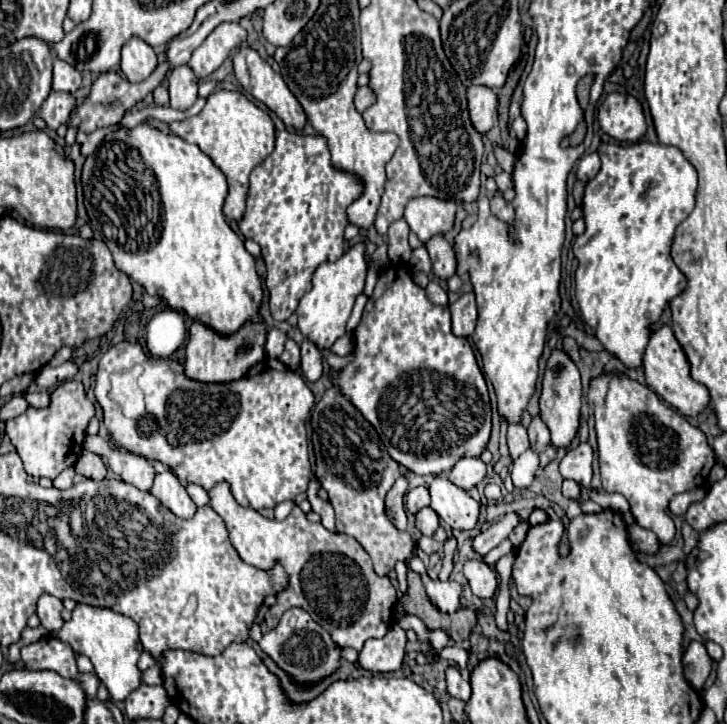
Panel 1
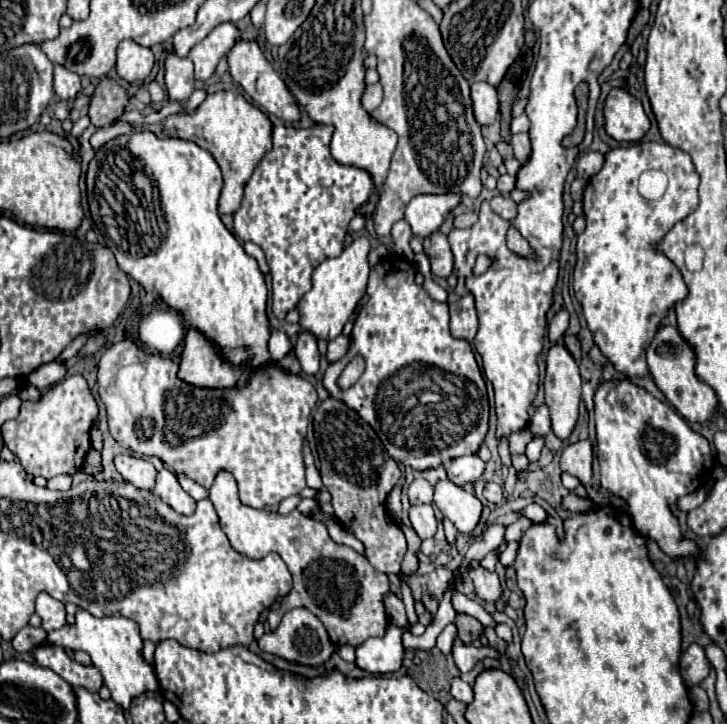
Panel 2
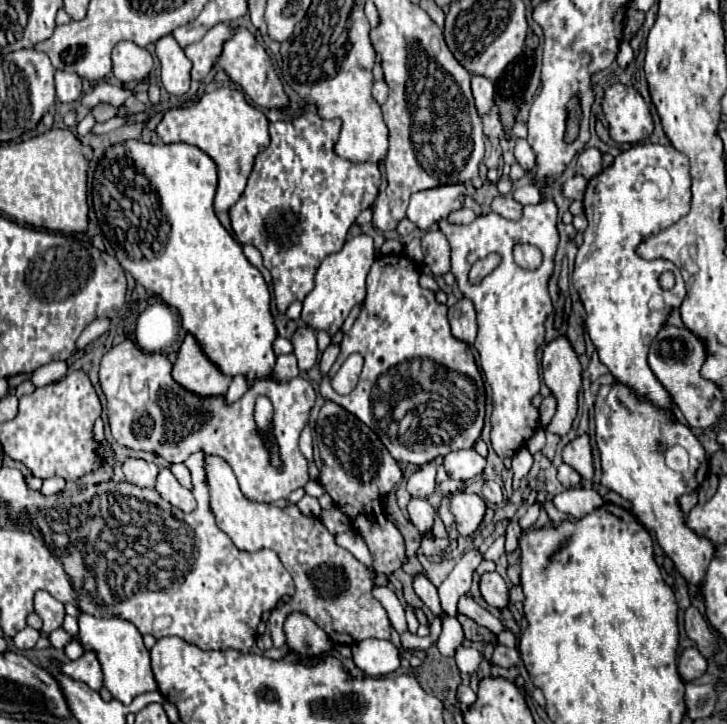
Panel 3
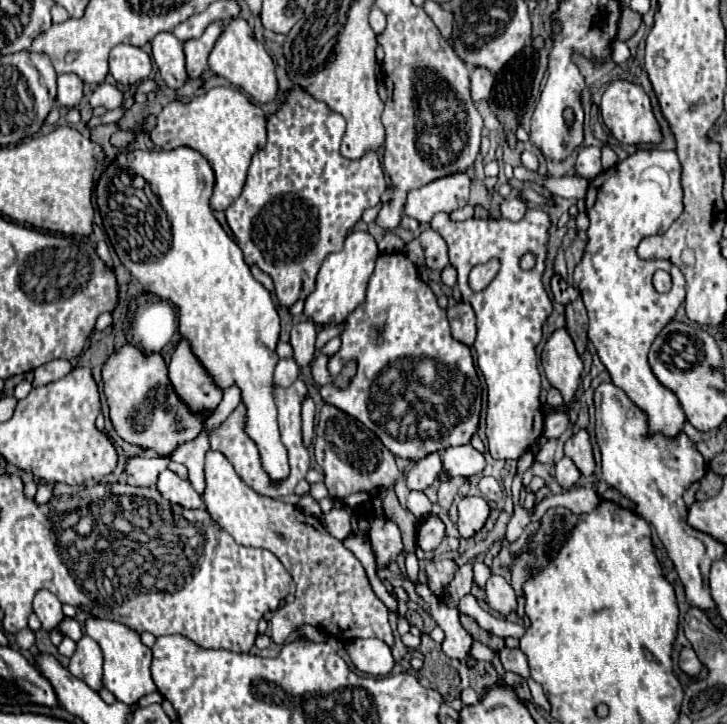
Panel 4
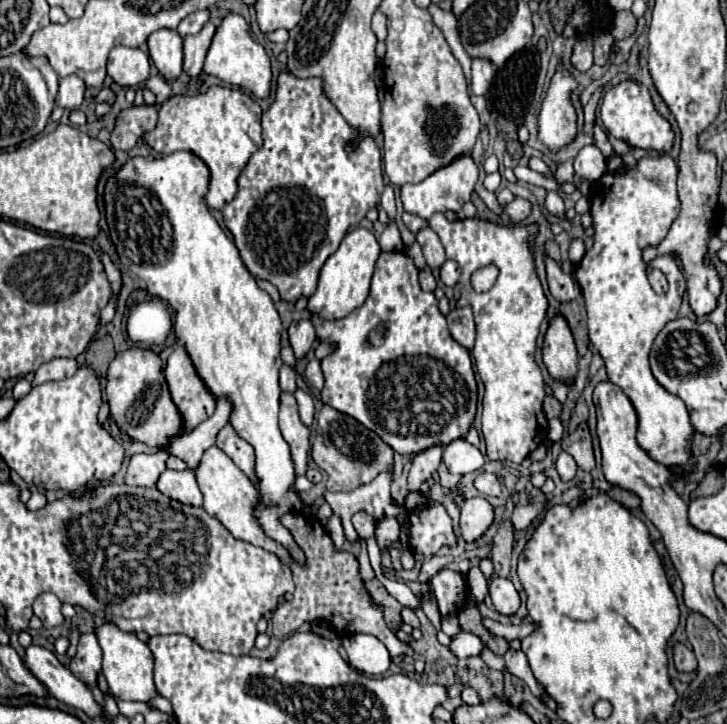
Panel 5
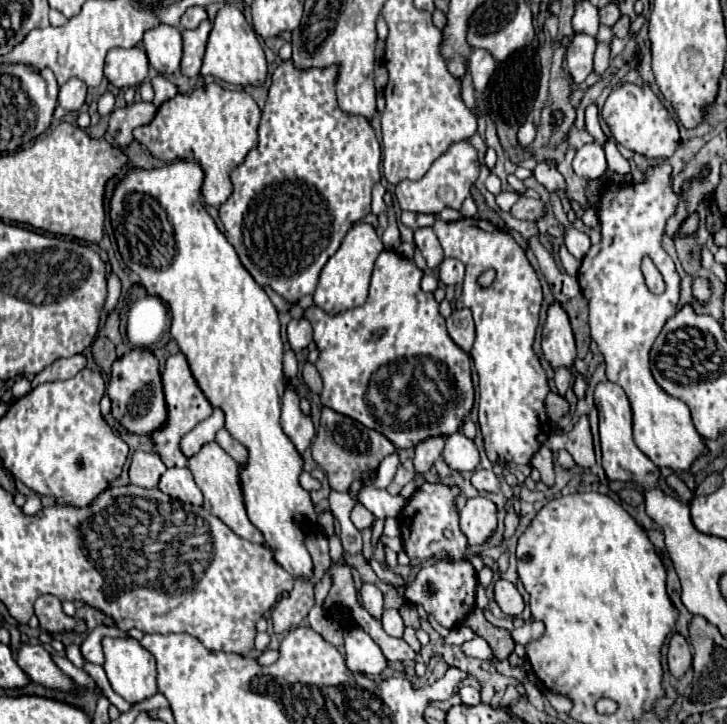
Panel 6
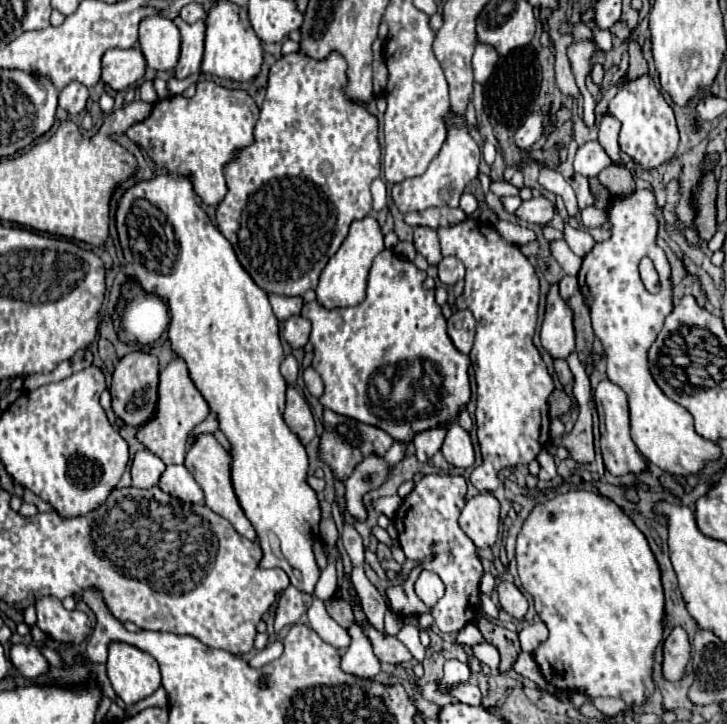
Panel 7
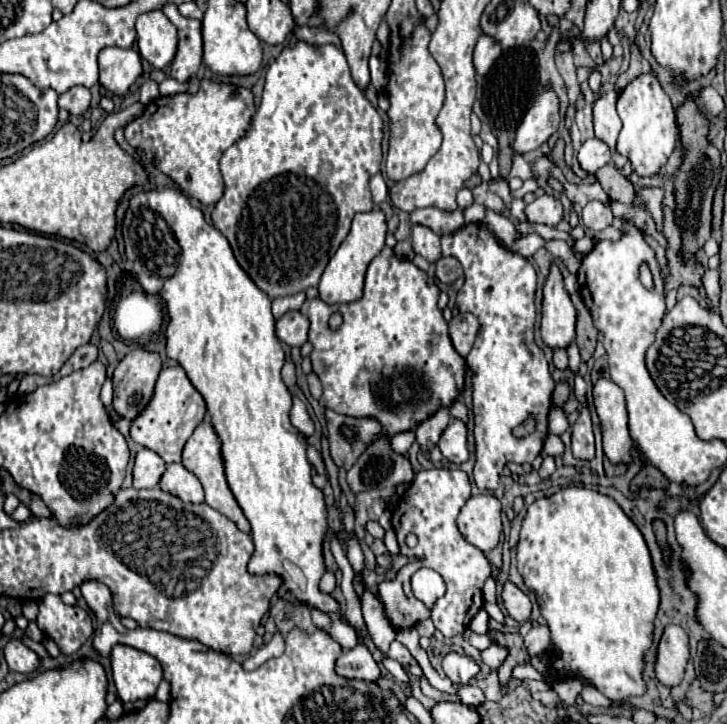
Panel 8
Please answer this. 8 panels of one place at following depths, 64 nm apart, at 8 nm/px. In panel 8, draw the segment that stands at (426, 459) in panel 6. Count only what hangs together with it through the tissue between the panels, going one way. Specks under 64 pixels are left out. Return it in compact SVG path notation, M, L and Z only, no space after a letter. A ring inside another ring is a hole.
M442 408L434 416L430 416L426 422L418 424L418 428L416 428L416 442L420 444L422 452L430 452L438 444L442 432L448 426L448 418L450 418L448 416L448 408Z

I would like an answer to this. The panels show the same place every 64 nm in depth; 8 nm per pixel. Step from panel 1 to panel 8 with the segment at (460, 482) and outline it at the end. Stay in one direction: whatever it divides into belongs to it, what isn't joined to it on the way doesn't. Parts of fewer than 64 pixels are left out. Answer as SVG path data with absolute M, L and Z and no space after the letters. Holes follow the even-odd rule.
M452 420L450 426L444 430L438 448L442 450L444 458L448 458L452 464L464 464L470 458L470 450L468 450L468 430L464 426L464 422L460 420Z

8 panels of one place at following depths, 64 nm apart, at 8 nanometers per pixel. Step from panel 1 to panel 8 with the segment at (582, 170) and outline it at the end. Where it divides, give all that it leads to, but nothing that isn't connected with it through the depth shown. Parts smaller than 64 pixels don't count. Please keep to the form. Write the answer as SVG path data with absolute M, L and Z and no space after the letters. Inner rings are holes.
M598 138L586 140L578 150L578 164L588 174L596 174L602 166L606 166L610 162L610 158L612 158L612 152Z

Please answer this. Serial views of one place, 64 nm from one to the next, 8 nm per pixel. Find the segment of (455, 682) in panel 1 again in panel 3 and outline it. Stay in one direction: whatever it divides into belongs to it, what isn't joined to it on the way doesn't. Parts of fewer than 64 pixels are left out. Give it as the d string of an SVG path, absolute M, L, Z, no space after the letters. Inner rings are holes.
M460 684L460 686L456 688L456 696L458 696L458 700L460 700L462 704L466 704L466 706L470 706L470 704L476 702L476 692L474 692L470 686L466 686L466 684Z

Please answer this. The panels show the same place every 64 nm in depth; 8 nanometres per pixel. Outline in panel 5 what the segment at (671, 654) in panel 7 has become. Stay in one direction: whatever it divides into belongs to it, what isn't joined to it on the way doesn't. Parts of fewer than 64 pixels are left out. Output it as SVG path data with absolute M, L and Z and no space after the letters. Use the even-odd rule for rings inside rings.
M684 644L674 646L674 662L680 672L694 672L698 668L694 652L690 648L686 648Z

